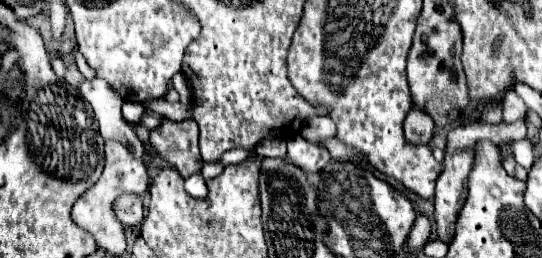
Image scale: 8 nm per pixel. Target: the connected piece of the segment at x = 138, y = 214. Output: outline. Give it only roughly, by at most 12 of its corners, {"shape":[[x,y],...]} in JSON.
{"shape":[[122,194],[116,216],[124,226],[144,218],[142,198]]}

